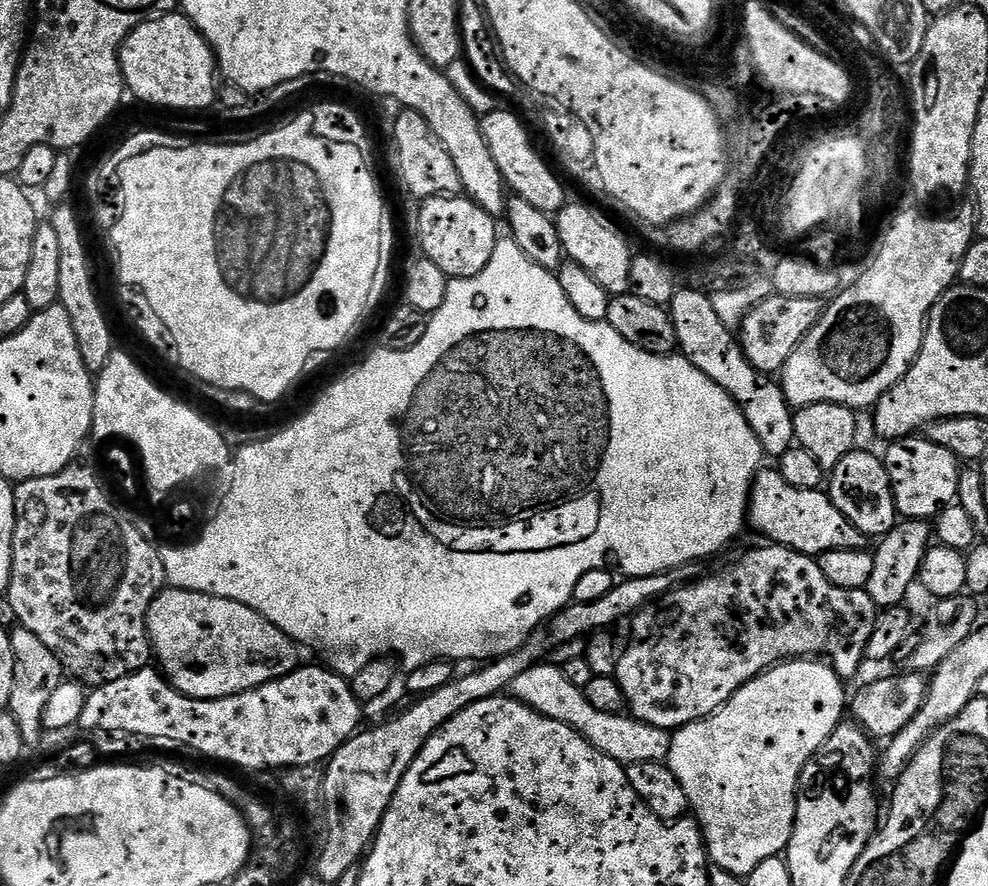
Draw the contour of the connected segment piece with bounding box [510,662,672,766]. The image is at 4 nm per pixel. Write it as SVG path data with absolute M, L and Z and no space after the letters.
M551 662L535 664L533 668L514 678L510 692L515 699L530 706L538 714L570 725L596 749L614 758L619 764L627 766L646 761L663 763L667 759L669 746L672 744L671 733L667 729L650 726L626 714L605 714L595 709L585 697L584 690L574 686L574 682L566 678L563 667Z

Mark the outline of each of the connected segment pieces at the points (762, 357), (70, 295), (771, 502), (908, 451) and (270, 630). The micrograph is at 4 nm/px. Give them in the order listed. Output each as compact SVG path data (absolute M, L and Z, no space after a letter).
M775 294L768 296L750 309L739 324L738 339L743 347L744 357L759 372L779 373L805 334L820 321L825 307L824 300L814 298L790 298Z
M60 206L53 216L50 216L50 222L54 230L58 230L58 239L60 249L62 249L62 266L58 281L58 290L60 291L59 307L66 310L68 322L74 326L74 338L78 338L78 350L82 354L82 362L88 367L88 371L93 374L99 374L102 370L105 357L108 353L108 337L111 333L109 319L105 316L105 305L96 297L96 288L92 285L92 268L88 265L88 252L84 249L84 236L80 233L80 224L76 221L76 212L72 208Z
M761 470L752 481L752 495L748 497L747 519L765 536L765 541L781 544L783 548L793 548L804 556L819 558L830 550L863 548L866 537L834 506L827 491L794 490L783 478L779 470Z
M920 434L891 441L887 448L888 453L883 453L882 459L890 474L896 511L903 519L931 521L948 505L957 503L958 478L962 464L954 454L950 454L950 450L934 446L934 442Z
M168 586L154 598L148 611L148 639L152 641L155 659L160 659L163 675L179 692L195 700L217 700L249 692L290 674L301 663L301 649L296 641L262 618L262 614L250 610L250 606L201 592L188 592L185 588Z

